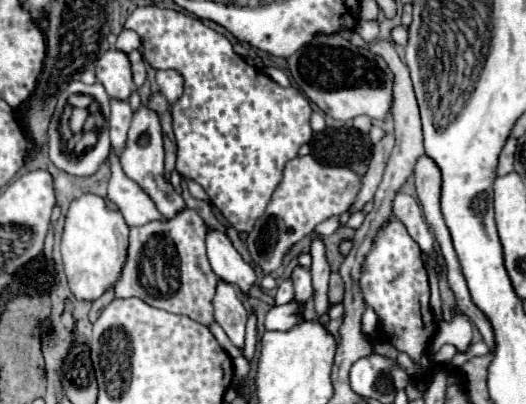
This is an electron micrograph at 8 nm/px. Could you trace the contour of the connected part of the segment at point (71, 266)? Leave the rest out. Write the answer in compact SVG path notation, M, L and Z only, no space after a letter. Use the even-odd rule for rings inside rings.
M81 195L75 199L65 217L65 231L61 241L61 255L69 289L79 301L95 301L117 283L127 257L129 225L119 209L113 209L107 199L99 195Z

